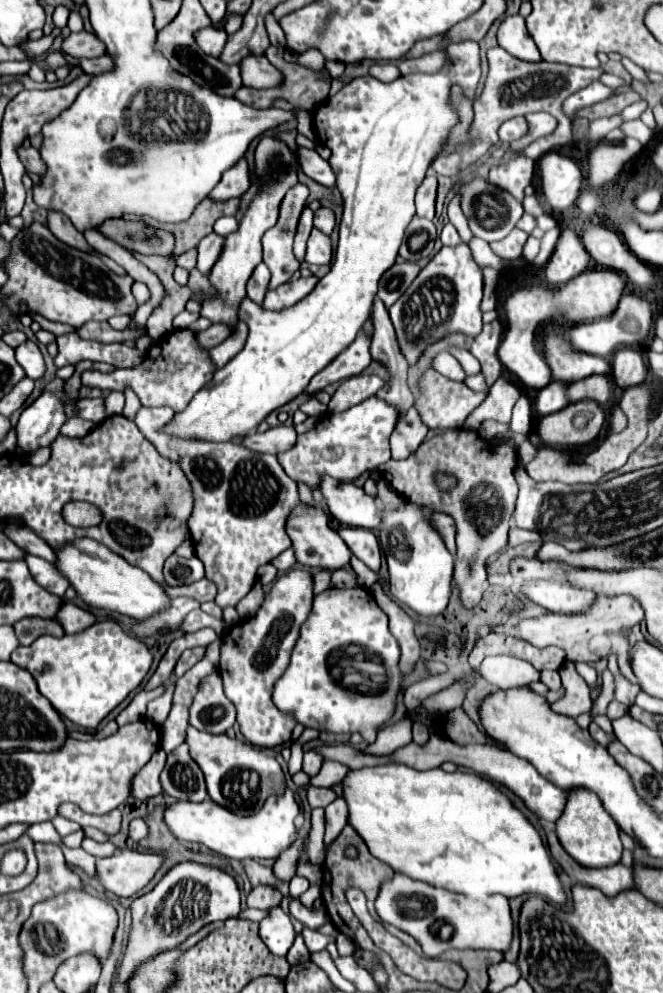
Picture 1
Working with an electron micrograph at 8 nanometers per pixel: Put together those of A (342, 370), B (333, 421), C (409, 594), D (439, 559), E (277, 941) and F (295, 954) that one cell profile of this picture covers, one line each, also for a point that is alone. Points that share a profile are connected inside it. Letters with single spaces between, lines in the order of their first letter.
A
B
C D
E
F

